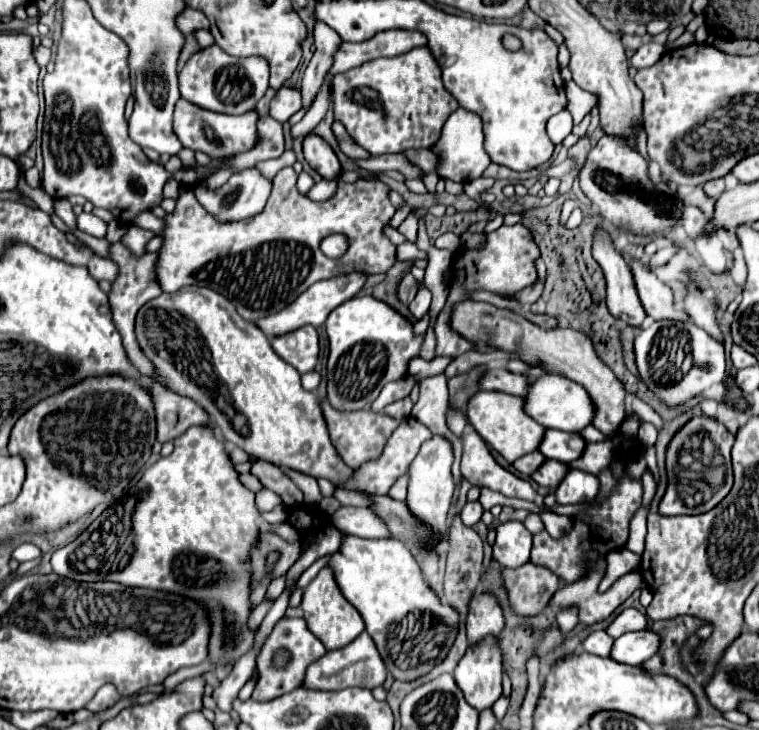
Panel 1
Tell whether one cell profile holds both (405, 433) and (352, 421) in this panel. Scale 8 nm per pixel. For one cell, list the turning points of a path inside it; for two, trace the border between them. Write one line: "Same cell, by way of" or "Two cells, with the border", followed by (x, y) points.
Two cells, with the border (353, 469), (358, 469), (368, 461), (380, 457), (388, 438), (399, 426), (399, 421)

